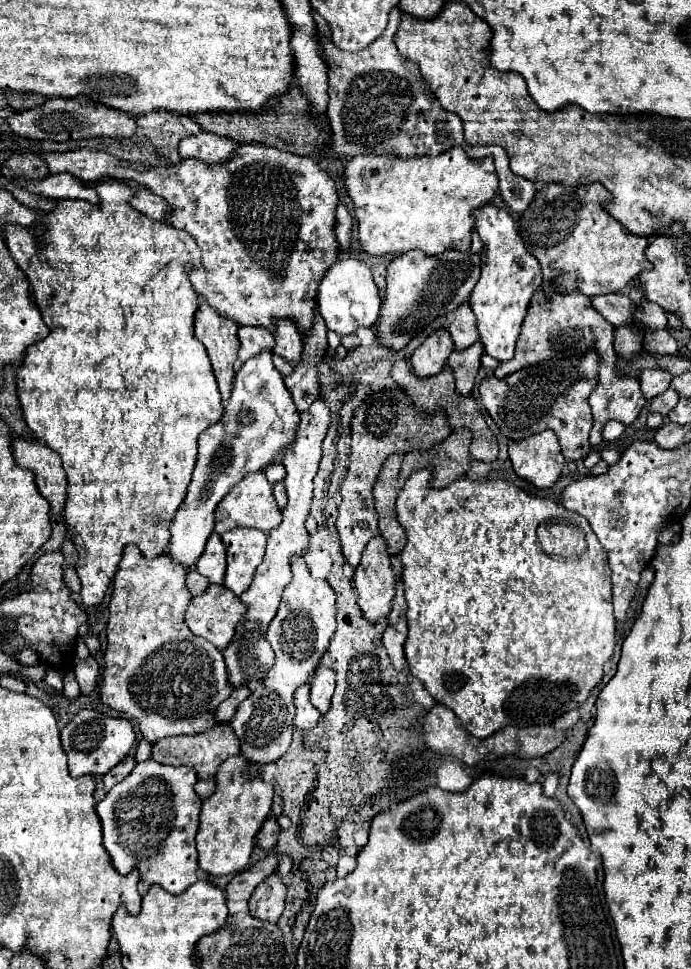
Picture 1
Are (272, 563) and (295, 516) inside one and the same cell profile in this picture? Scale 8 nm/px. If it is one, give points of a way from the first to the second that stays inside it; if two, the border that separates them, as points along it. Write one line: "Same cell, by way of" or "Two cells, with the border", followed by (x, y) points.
Same cell, by way of (273, 560)

